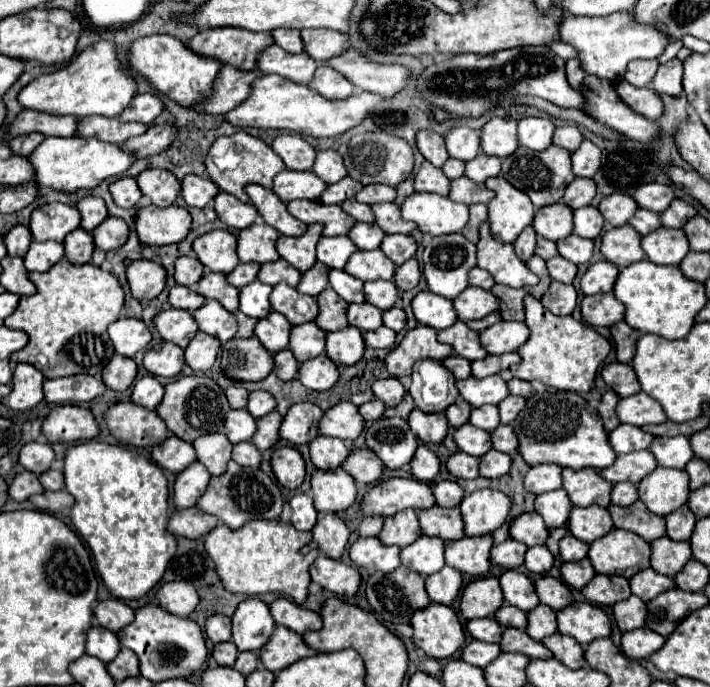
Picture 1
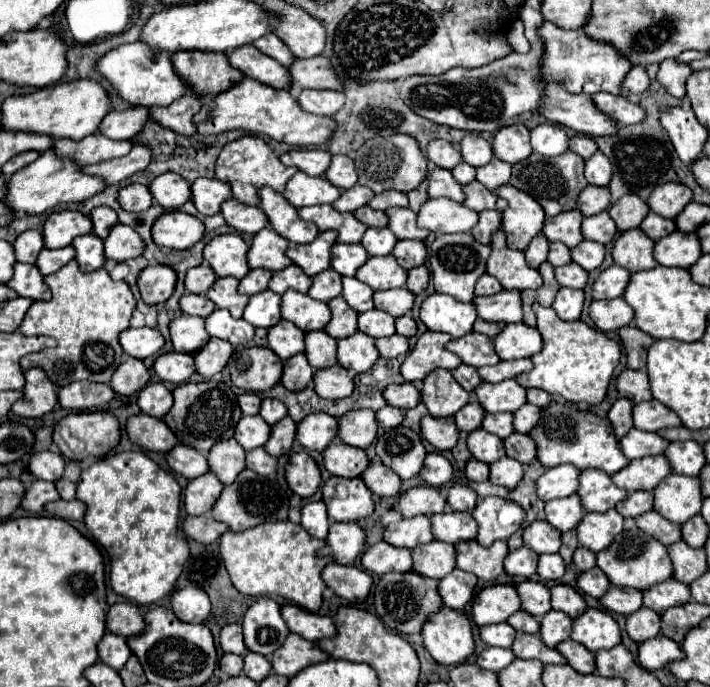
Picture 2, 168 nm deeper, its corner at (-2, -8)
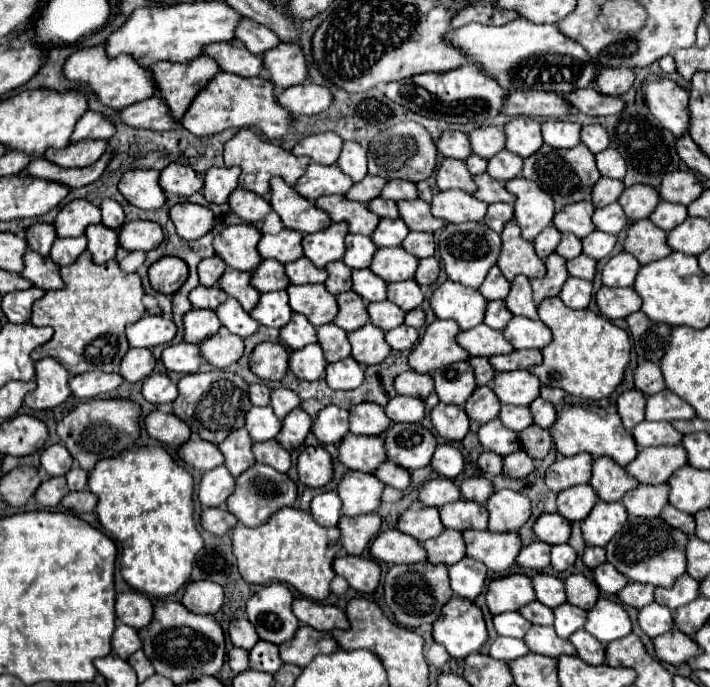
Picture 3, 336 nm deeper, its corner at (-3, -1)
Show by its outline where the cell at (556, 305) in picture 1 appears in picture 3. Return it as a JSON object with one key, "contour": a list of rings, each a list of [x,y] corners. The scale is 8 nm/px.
{"contour":[[[568,277],[568,281],[560,291],[560,299],[570,309],[586,309],[590,297],[592,297],[592,283],[578,277]]]}

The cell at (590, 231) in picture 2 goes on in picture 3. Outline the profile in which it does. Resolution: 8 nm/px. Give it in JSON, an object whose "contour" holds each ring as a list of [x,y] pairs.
{"contour":[[[612,203],[612,205],[606,205],[602,209],[596,209],[594,215],[592,215],[592,223],[598,231],[618,235],[628,221],[626,221],[626,215],[624,215],[622,207],[618,203]]]}

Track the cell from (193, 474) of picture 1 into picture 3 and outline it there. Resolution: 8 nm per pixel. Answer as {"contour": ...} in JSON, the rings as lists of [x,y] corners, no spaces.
{"contour":[[[224,465],[210,469],[200,479],[198,501],[202,507],[220,507],[234,491],[234,477]]]}

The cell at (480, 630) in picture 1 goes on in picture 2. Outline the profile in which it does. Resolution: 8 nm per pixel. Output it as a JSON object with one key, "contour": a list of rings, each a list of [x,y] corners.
{"contour":[[[507,622],[503,624],[489,624],[481,628],[481,638],[487,646],[501,646],[501,648],[511,648],[515,640],[515,628]]]}

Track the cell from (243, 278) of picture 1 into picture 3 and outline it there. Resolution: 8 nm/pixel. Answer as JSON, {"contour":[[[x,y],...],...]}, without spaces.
{"contour":[[[264,259],[254,271],[252,271],[252,279],[250,279],[252,287],[258,289],[260,293],[268,293],[268,291],[278,291],[278,289],[286,289],[290,283],[286,279],[284,273],[284,265],[274,261],[274,259]]]}

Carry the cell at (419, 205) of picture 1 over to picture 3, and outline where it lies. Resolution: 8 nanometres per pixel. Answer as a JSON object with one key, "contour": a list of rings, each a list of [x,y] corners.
{"contour":[[[460,189],[440,191],[432,197],[432,215],[444,219],[446,223],[464,223],[464,221],[482,221],[486,215],[486,203],[478,201],[474,195]]]}

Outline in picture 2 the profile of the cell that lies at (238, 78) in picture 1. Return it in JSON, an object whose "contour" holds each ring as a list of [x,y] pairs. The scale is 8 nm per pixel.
{"contour":[[[185,92],[185,96],[177,98],[167,108],[149,108],[149,118],[167,130],[173,130],[175,134],[191,136],[197,132],[193,126],[193,116],[197,114],[199,108],[201,98],[193,98],[193,94]]]}

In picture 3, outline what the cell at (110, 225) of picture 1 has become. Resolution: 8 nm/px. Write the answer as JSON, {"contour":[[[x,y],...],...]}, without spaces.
{"contour":[[[128,221],[120,227],[118,241],[126,251],[150,251],[162,243],[164,235],[158,223],[152,221]]]}

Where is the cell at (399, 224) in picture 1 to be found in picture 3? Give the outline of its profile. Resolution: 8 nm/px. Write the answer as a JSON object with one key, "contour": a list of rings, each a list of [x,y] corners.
{"contour":[[[422,199],[414,201],[398,201],[398,211],[402,221],[408,225],[410,231],[424,231],[424,233],[434,233],[442,229],[446,223],[442,219],[432,217],[430,205]]]}

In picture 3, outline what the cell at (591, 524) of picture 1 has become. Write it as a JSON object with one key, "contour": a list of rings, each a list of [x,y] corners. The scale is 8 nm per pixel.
{"contour":[[[598,501],[590,515],[582,521],[582,535],[586,545],[604,547],[626,523],[626,509],[622,503]]]}

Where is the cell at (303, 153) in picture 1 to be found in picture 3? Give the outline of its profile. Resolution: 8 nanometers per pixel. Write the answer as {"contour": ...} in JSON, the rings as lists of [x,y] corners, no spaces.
{"contour":[[[328,131],[328,133],[318,133],[318,135],[306,137],[292,149],[292,153],[306,155],[316,163],[328,165],[328,163],[336,163],[336,161],[326,161],[326,159],[338,159],[340,149],[342,149],[342,139],[336,133]]]}

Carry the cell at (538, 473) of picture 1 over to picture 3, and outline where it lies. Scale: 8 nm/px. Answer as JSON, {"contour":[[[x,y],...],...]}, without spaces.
{"contour":[[[582,453],[574,457],[558,457],[546,471],[544,481],[546,485],[558,493],[568,487],[588,483],[590,481],[590,471],[592,469],[592,457]]]}

